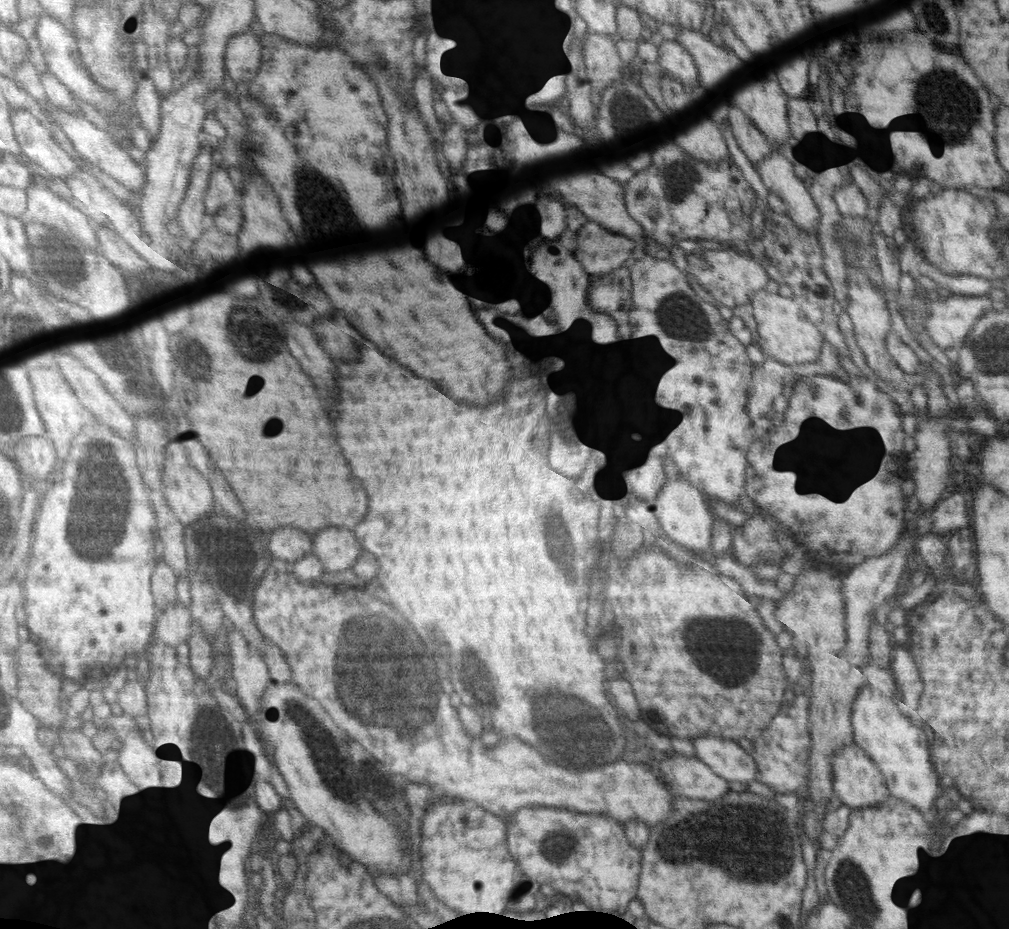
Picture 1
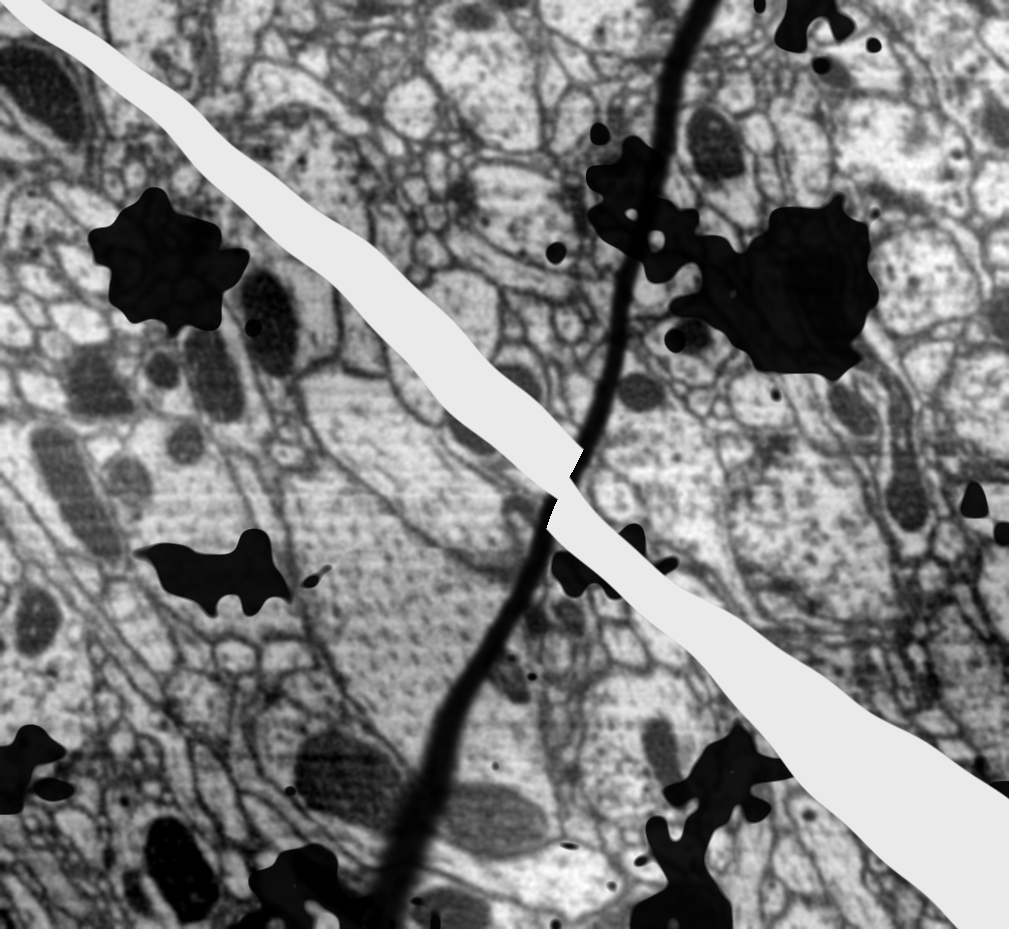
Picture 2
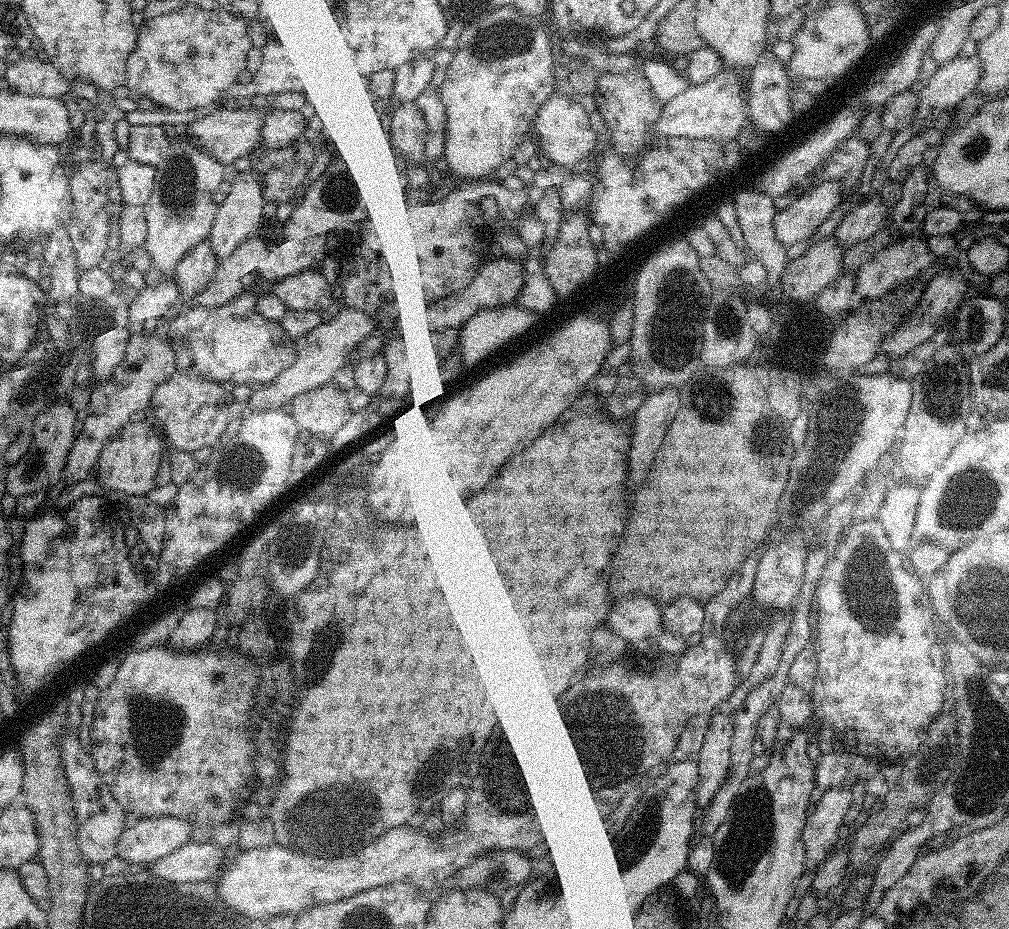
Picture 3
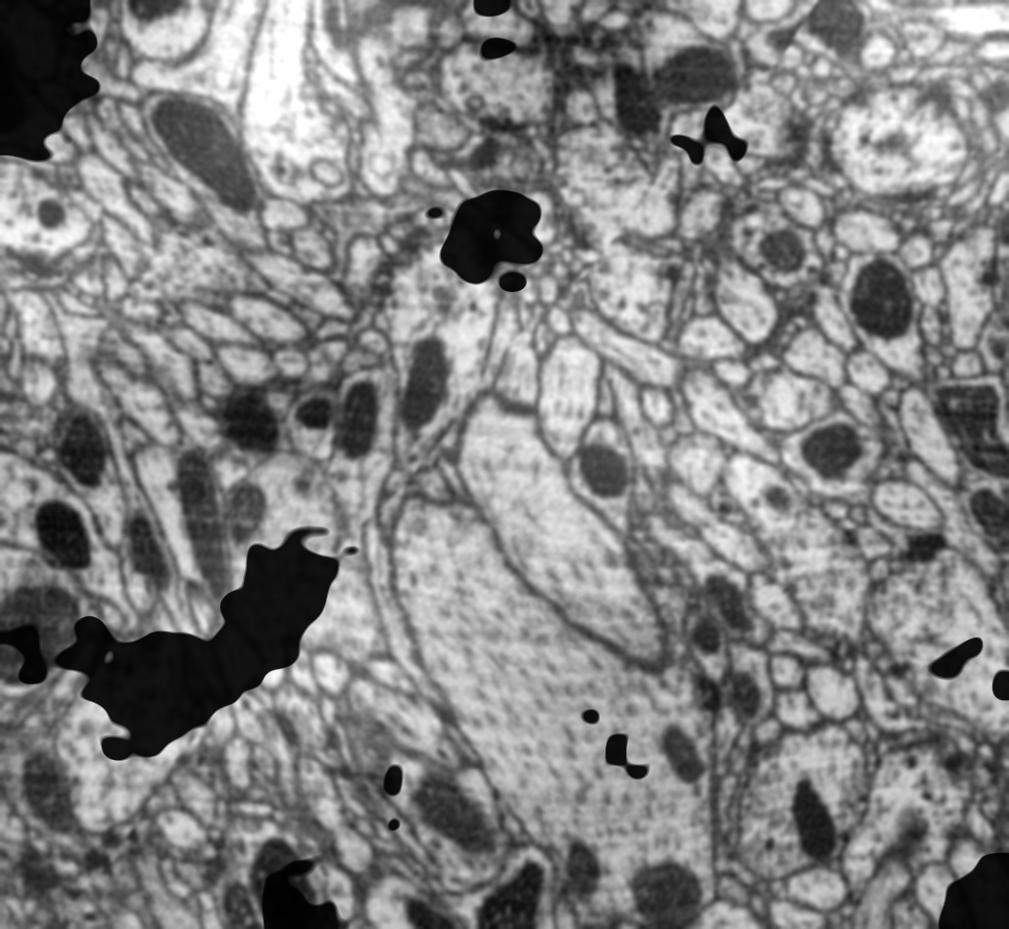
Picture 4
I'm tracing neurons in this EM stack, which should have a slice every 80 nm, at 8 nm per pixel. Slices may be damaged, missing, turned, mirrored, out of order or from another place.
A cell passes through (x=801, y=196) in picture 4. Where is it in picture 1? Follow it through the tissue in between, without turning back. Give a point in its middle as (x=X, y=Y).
(x=676, y=62)

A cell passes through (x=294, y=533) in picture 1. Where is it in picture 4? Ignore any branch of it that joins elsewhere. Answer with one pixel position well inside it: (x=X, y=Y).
(x=330, y=671)

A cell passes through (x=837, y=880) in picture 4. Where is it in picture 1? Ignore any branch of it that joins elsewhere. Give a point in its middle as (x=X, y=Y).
(x=728, y=759)

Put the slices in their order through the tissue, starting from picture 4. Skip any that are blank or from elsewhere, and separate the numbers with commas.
4, 2, 3, 1

